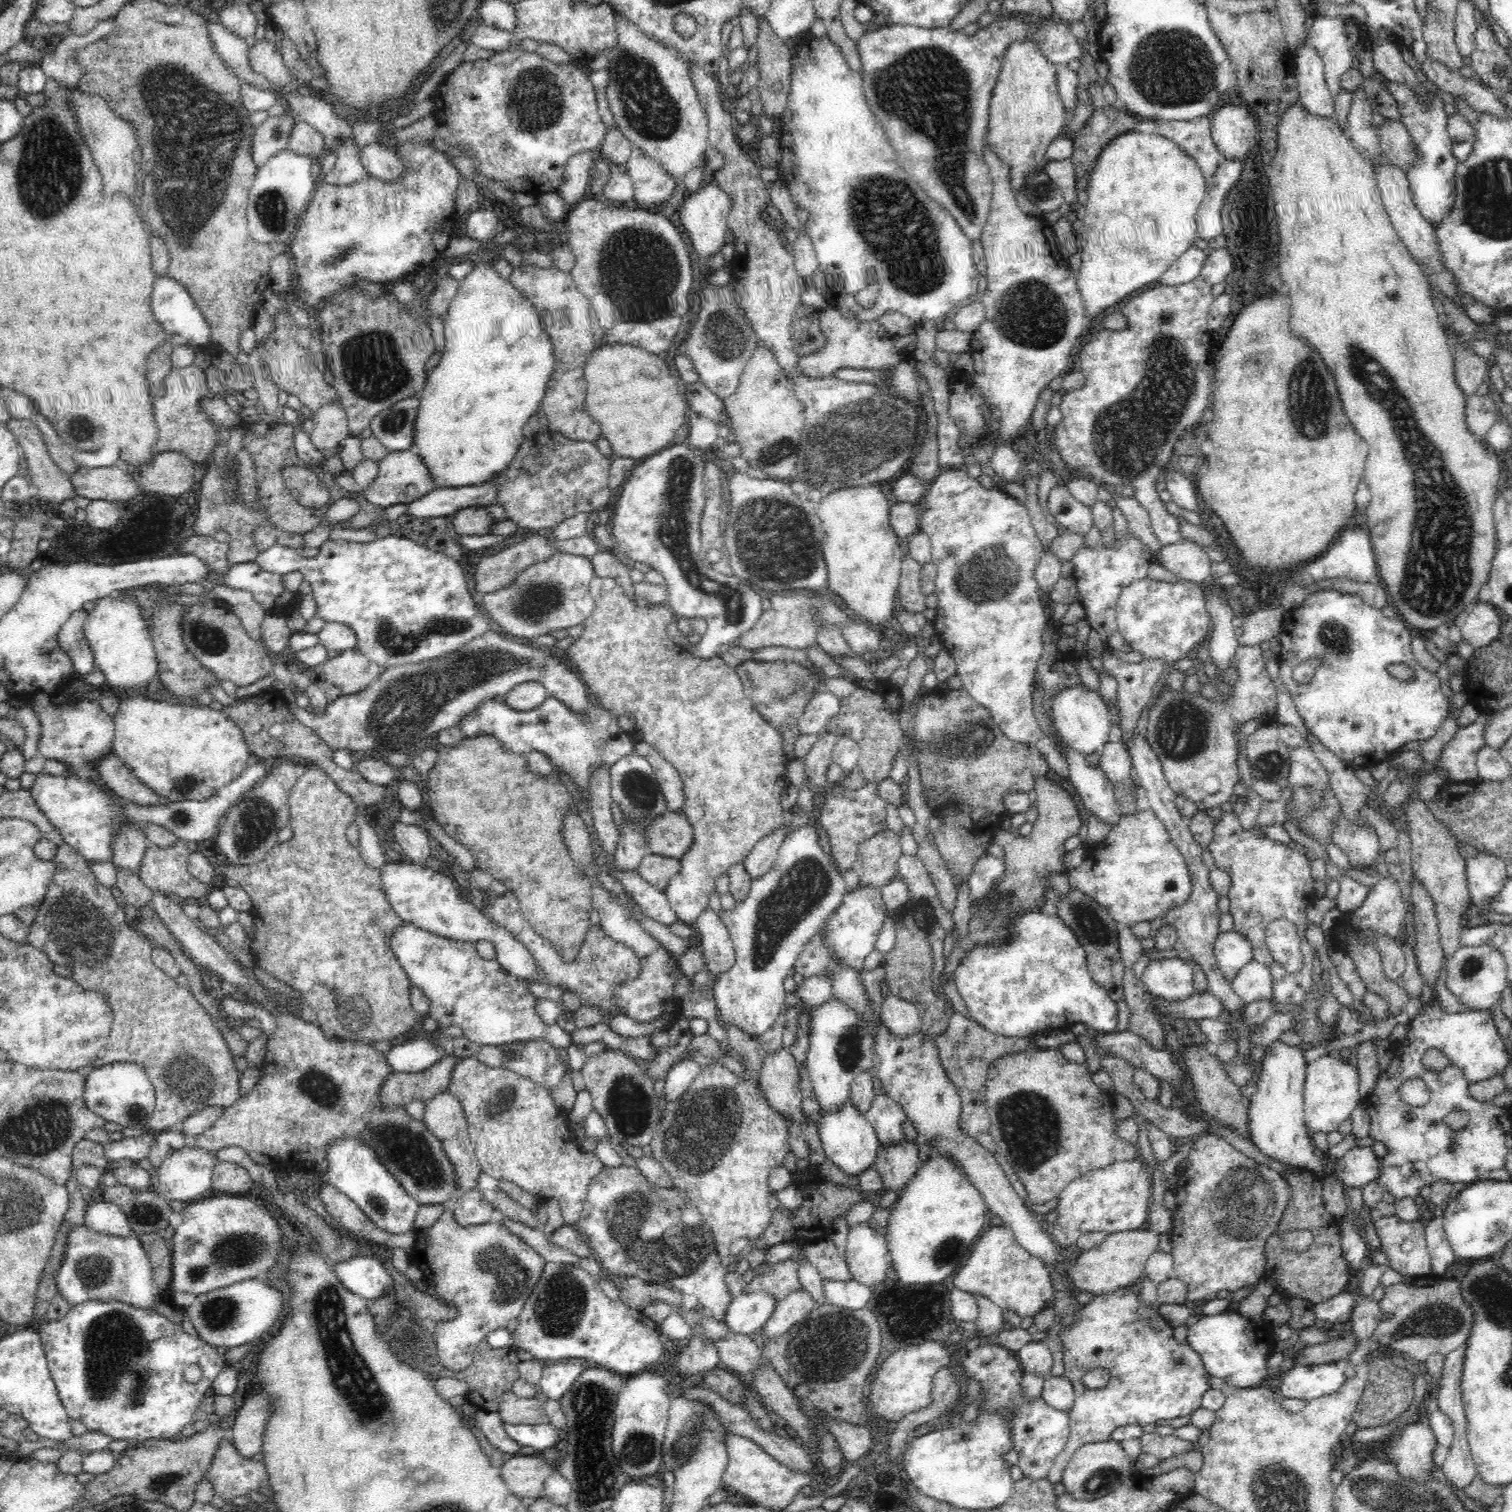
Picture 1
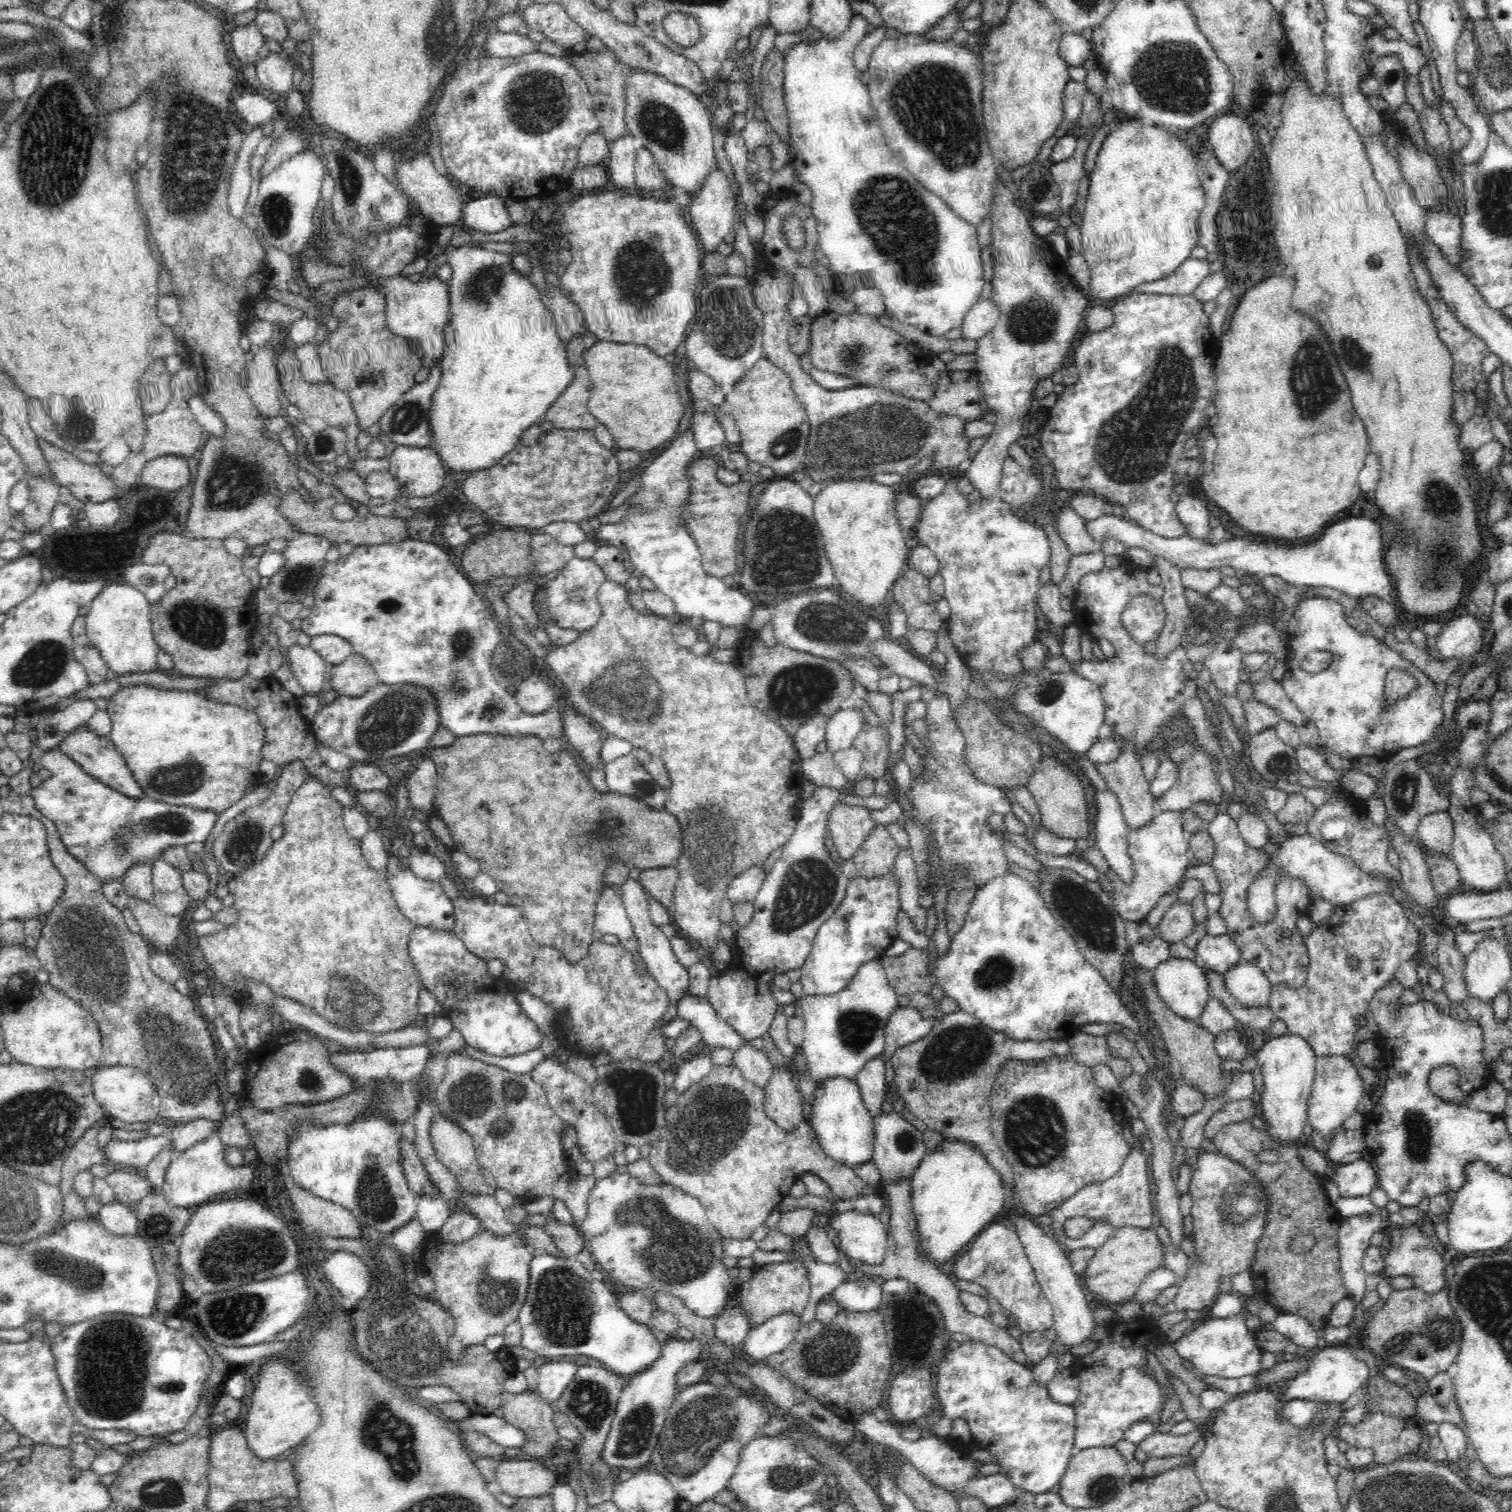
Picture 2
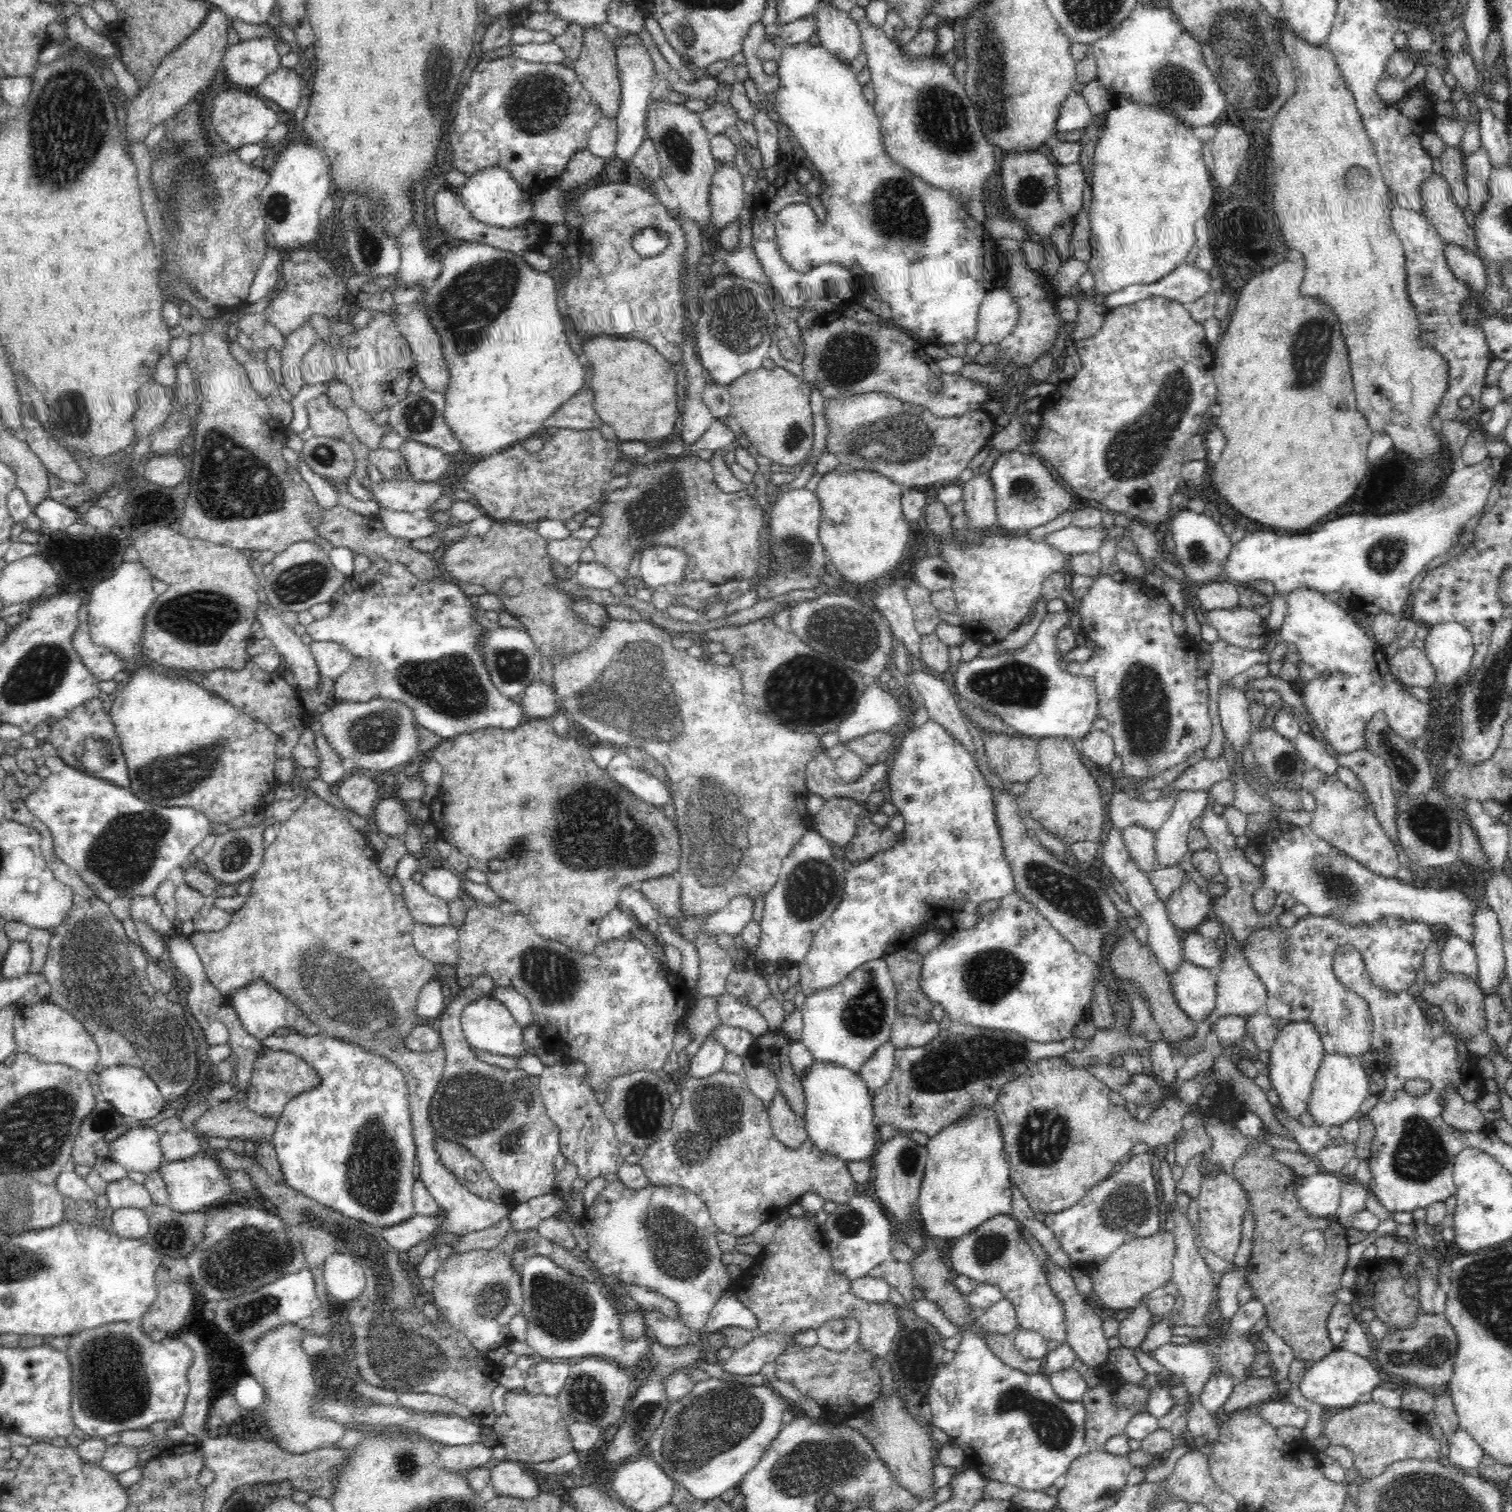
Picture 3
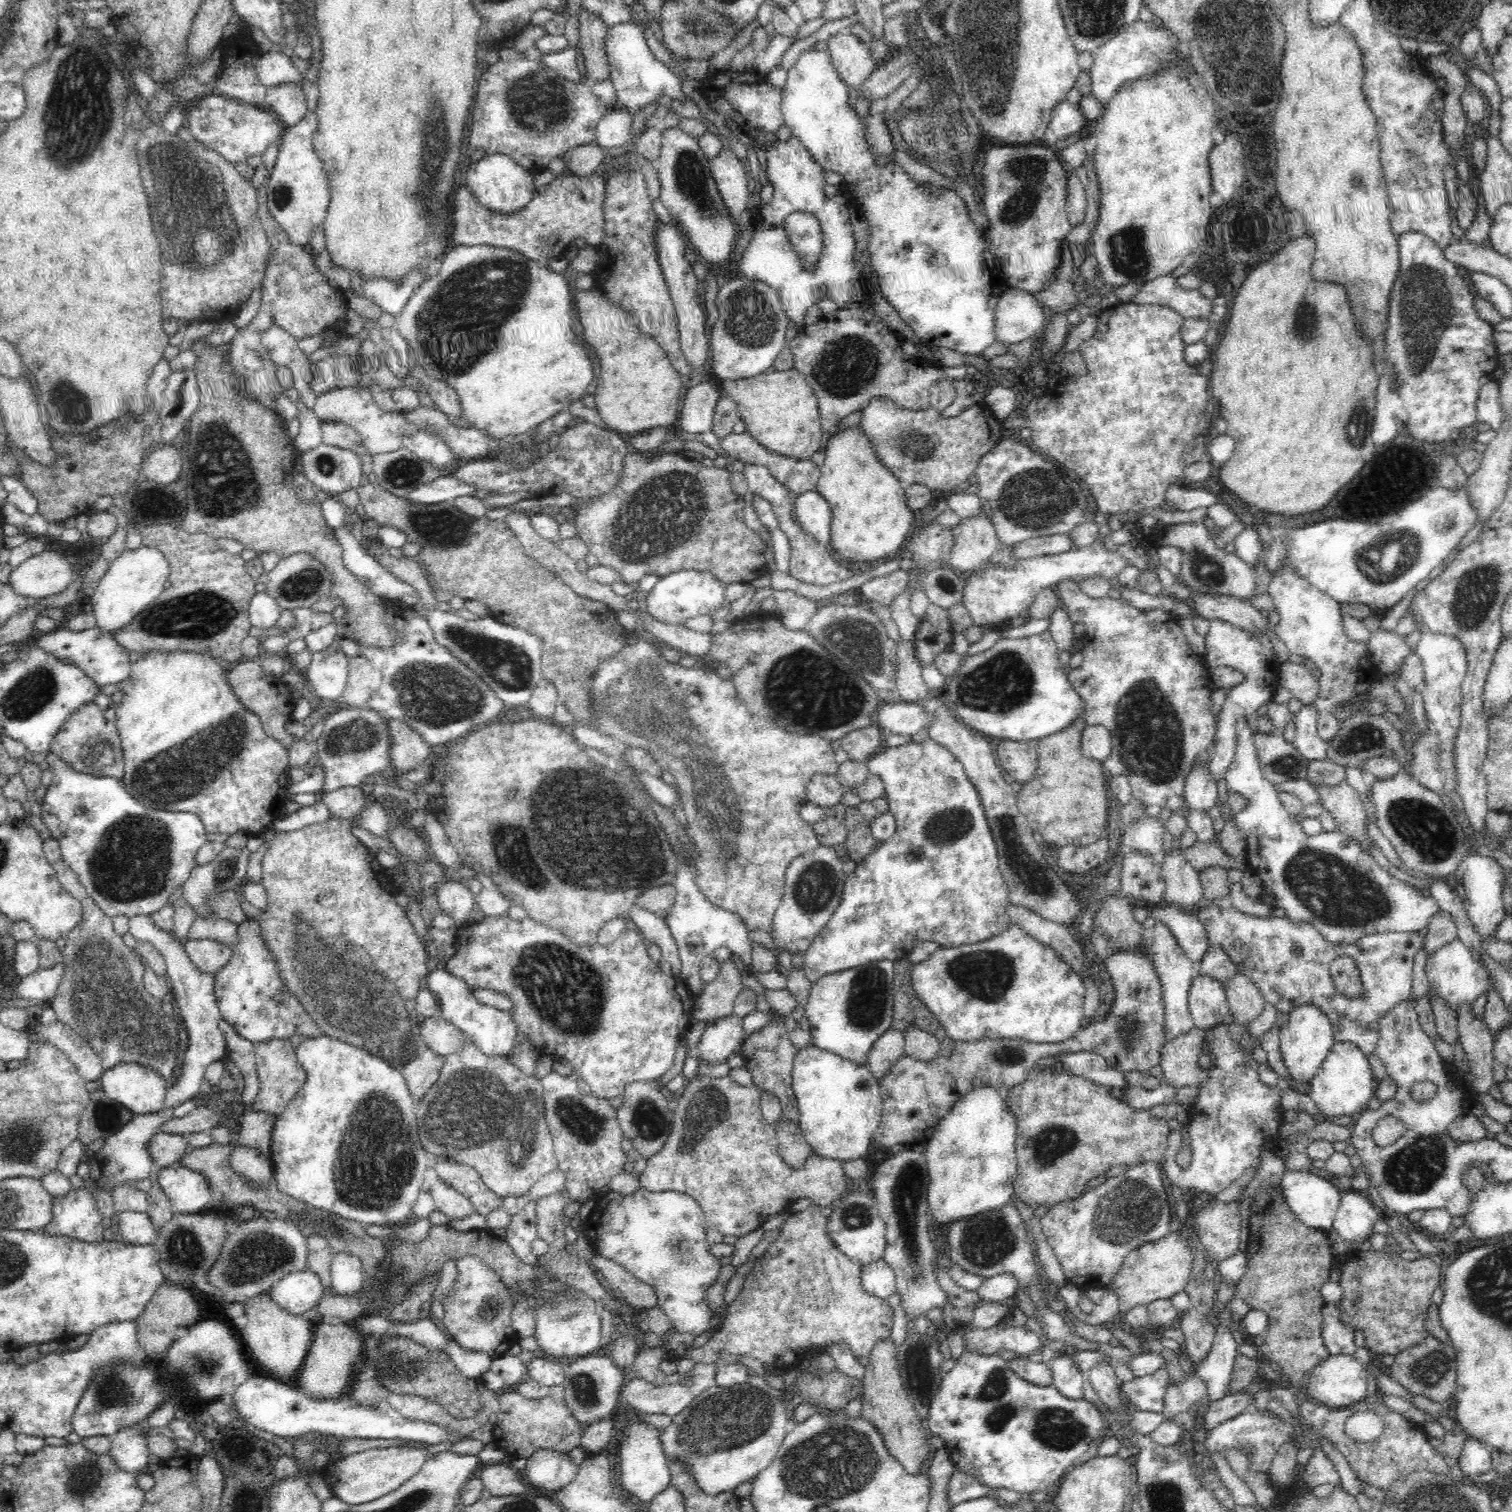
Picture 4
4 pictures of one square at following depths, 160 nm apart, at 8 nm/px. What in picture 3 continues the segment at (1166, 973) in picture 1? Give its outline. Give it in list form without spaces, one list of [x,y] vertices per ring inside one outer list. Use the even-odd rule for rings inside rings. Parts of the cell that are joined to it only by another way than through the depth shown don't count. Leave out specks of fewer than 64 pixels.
[[[1185,961],[1169,977],[1178,1006],[1196,1024],[1216,1009],[1217,982],[1211,976],[1210,969]]]

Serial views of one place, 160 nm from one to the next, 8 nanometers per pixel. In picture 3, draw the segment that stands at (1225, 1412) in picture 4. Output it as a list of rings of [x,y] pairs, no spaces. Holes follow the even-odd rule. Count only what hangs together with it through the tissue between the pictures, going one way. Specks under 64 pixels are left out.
[[[1273,1374],[1267,1377],[1248,1377],[1236,1382],[1228,1400],[1222,1405],[1221,1412],[1240,1410],[1242,1407],[1253,1406],[1254,1403],[1264,1404],[1276,1392]]]

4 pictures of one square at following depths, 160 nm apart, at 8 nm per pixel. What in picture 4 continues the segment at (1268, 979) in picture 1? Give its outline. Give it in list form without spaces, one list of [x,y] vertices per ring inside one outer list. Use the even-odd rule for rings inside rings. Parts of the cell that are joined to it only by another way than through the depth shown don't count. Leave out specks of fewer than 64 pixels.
[[[1236,972],[1226,984],[1222,983],[1229,1013],[1232,1014],[1233,1022],[1238,1024],[1250,1024],[1263,1013],[1264,1008],[1268,1005],[1260,989],[1247,976]]]

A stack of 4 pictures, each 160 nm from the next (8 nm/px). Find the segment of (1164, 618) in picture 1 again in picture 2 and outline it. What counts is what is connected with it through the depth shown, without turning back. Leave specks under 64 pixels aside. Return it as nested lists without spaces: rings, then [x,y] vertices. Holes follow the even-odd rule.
[[[1134,595],[1121,614],[1121,624],[1137,644],[1158,641],[1166,628],[1168,611],[1162,599],[1152,595]]]

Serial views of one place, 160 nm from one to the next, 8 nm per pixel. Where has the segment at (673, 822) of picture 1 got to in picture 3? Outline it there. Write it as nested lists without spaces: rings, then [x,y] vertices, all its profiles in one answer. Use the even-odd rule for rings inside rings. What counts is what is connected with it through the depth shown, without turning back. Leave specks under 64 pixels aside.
[[[527,719],[520,723],[514,730],[482,729],[468,735],[461,735],[452,739],[446,739],[440,746],[436,746],[429,754],[435,759],[443,771],[443,780],[440,790],[436,794],[435,804],[430,807],[430,822],[433,823],[439,837],[456,846],[458,850],[468,858],[470,867],[486,874],[487,884],[490,885],[501,900],[512,902],[516,905],[520,914],[523,914],[533,929],[540,937],[560,941],[562,945],[582,954],[590,954],[601,942],[599,939],[599,926],[601,918],[604,918],[613,907],[619,907],[620,890],[624,886],[631,886],[644,882],[648,878],[660,878],[662,875],[677,876],[681,858],[681,838],[676,824],[667,819],[660,807],[656,807],[616,783],[606,772],[598,769],[591,756],[591,748],[586,747],[576,736],[559,736],[550,724],[538,722],[539,719]],[[500,858],[502,870],[491,872],[488,870],[488,860]]]

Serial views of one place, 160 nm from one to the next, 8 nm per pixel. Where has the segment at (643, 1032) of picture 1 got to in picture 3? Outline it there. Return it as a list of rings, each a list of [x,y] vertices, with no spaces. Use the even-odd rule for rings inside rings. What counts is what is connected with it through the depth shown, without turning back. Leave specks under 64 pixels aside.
[[[415,923],[414,946],[421,956],[432,961],[434,965],[436,963],[449,964],[454,967],[459,964],[460,958],[456,930],[456,927],[451,924],[448,926],[428,926]],[[480,996],[466,1004],[461,1014],[461,1029],[464,1031],[466,1040],[473,1048],[490,1052],[490,1054],[517,1057],[530,1051],[530,1055],[540,1057],[542,1063],[546,1066],[565,1061],[559,1054],[547,1051],[544,1045],[538,1046],[538,1048],[529,1048],[527,1044],[523,1044],[523,1027],[515,1021],[508,1008],[492,996]]]

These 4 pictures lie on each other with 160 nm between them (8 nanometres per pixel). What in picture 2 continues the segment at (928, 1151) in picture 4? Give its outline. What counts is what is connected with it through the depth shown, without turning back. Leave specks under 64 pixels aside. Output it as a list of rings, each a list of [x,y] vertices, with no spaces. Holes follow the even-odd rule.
[[[944,1139],[924,1160],[917,1164],[911,1180],[912,1194],[910,1199],[914,1215],[914,1243],[919,1258],[938,1267],[954,1258],[960,1250],[965,1250],[974,1238],[978,1237],[992,1222],[1005,1212],[1004,1185],[997,1170],[986,1160],[984,1154],[972,1145],[954,1139]]]

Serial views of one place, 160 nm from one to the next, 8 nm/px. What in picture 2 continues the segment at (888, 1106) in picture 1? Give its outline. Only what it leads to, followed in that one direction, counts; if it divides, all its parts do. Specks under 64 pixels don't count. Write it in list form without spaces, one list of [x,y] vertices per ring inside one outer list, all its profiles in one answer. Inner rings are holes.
[[[894,1111],[885,1115],[880,1112],[873,1119],[875,1147],[871,1159],[879,1170],[881,1180],[888,1182],[888,1180],[898,1180],[906,1176],[913,1178],[917,1164],[922,1162],[928,1153],[922,1132]]]

